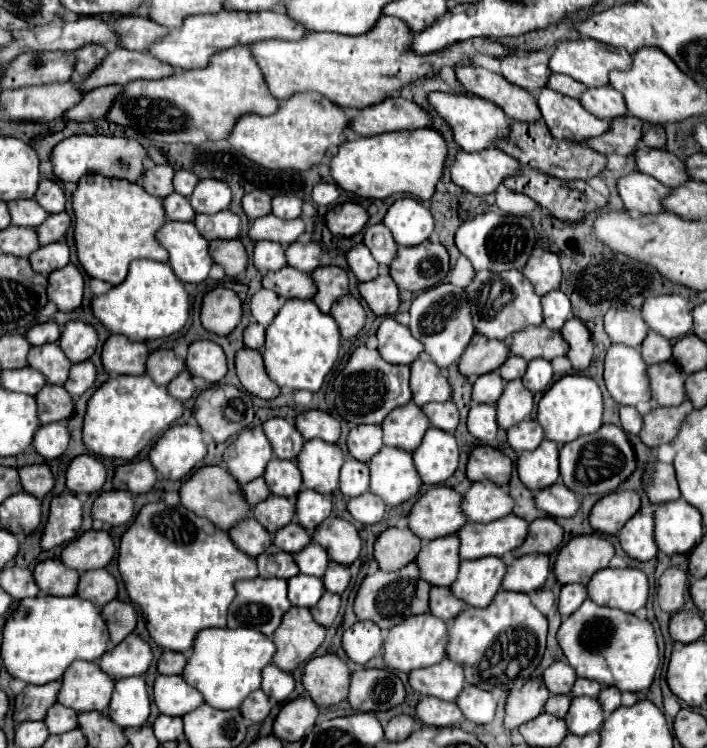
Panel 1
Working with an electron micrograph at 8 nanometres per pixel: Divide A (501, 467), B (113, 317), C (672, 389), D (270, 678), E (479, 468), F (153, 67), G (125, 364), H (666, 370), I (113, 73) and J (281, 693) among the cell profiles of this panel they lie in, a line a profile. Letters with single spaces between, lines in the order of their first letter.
A E
B
C H
D J
F I
G

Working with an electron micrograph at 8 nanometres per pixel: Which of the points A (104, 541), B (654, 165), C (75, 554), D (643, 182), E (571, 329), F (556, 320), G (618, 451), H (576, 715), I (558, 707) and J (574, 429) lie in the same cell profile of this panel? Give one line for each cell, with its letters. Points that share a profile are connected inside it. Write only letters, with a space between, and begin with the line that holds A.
A C
B
D
E
F
G
H
I
J

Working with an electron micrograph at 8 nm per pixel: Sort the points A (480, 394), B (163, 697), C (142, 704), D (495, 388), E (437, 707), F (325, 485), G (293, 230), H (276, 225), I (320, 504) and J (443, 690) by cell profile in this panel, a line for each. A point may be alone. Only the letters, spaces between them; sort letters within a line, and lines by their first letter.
A D
B
C
E
F
G H
I
J

